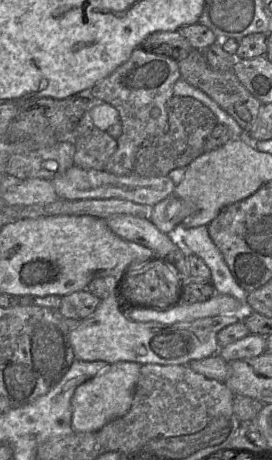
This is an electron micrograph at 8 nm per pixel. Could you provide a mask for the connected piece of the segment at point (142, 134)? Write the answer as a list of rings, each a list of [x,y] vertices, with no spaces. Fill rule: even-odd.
[[[138,47],[125,63],[91,88],[90,95],[93,98],[109,103],[118,110],[122,124],[117,149],[104,171],[121,176],[131,174],[136,153],[141,145],[147,139],[168,130],[167,103],[173,96],[174,84],[180,78],[178,60]]]

